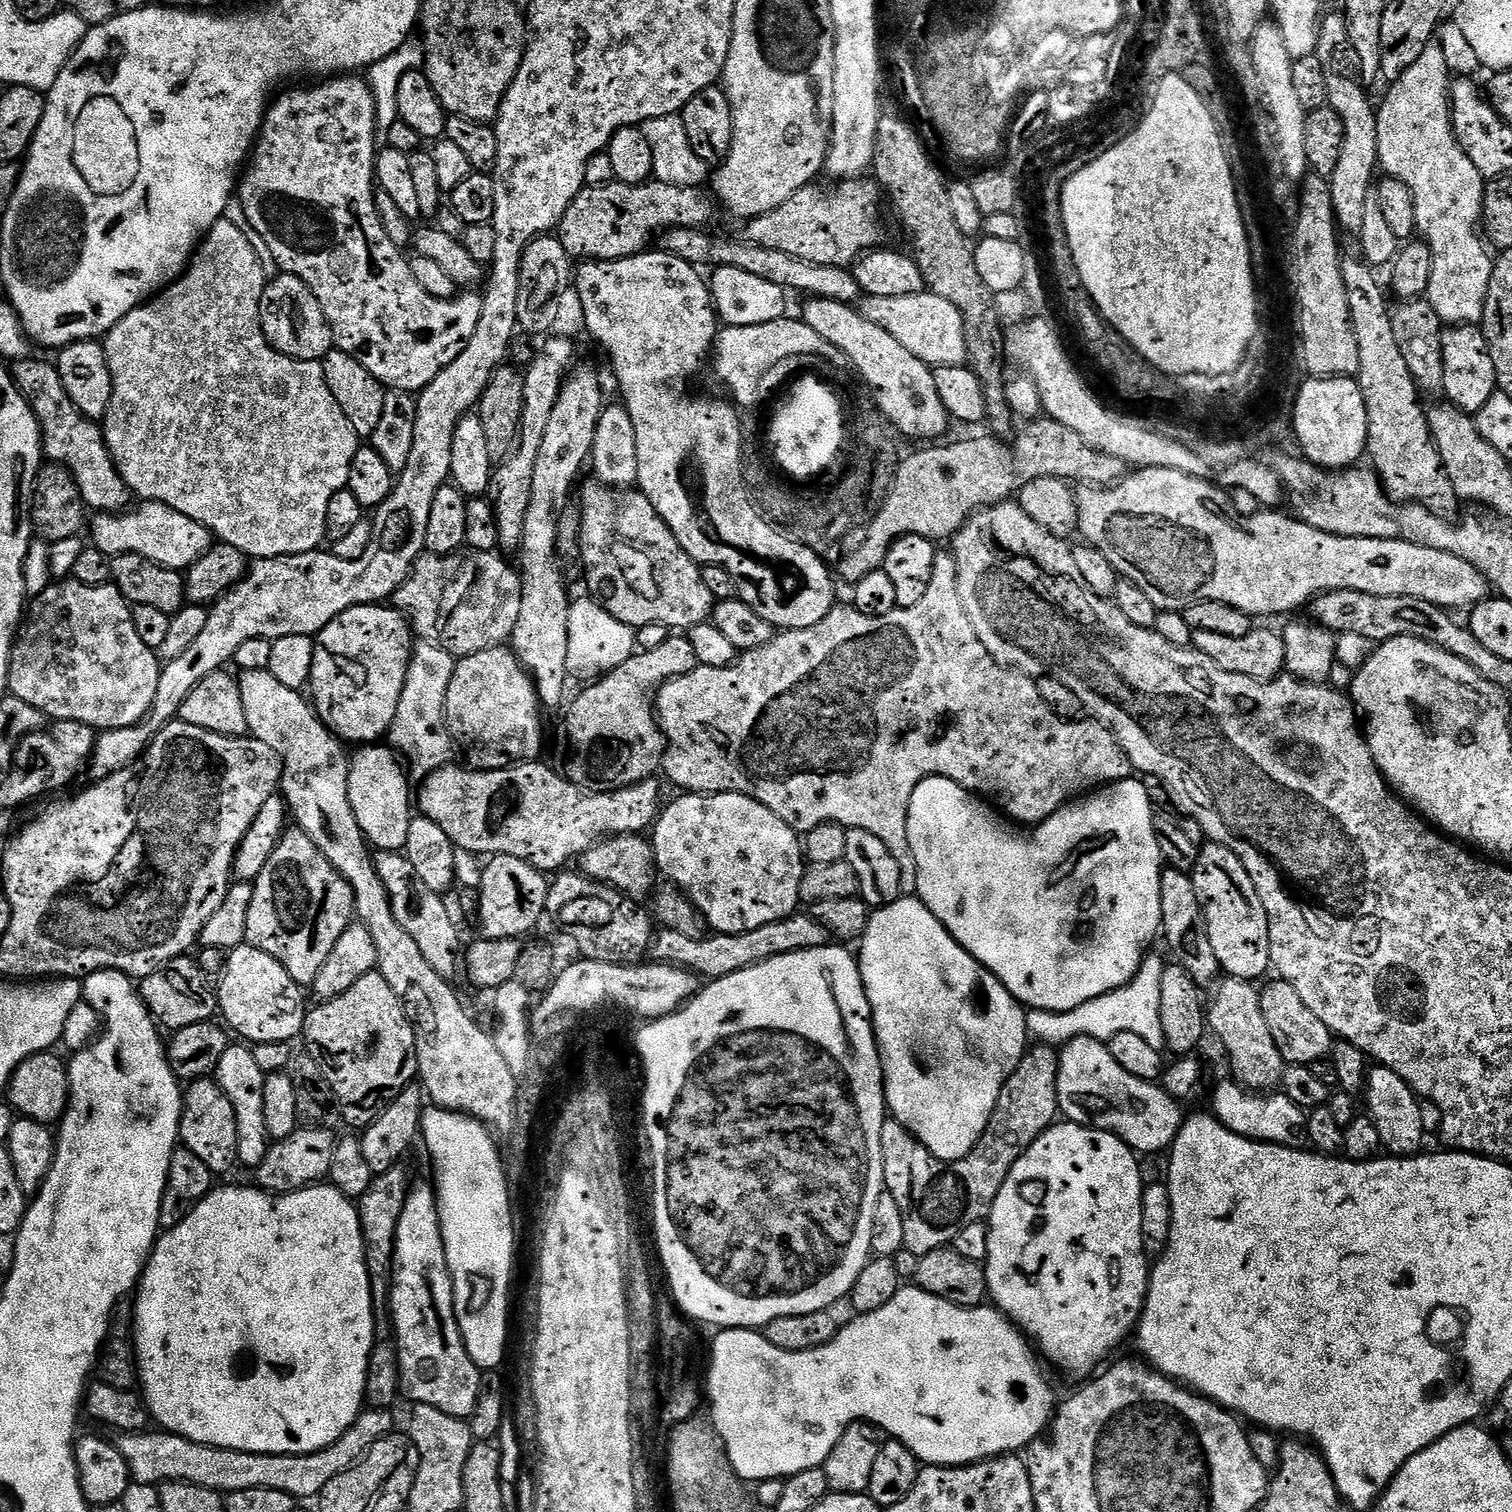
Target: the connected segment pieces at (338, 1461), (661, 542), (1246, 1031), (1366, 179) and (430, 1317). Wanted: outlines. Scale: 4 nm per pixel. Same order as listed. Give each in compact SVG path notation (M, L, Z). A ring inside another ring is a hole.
M368 1408L360 1413L358 1419L330 1446L318 1450L314 1454L254 1454L253 1452L239 1452L206 1446L198 1442L190 1442L173 1432L163 1430L145 1430L142 1432L126 1432L115 1437L114 1443L122 1458L126 1458L126 1466L130 1466L130 1474L137 1484L151 1484L159 1486L168 1482L183 1482L194 1486L206 1486L210 1490L227 1494L238 1490L254 1490L254 1486L266 1486L266 1490L282 1490L285 1494L296 1497L297 1501L304 1502L319 1497L320 1491L326 1482L334 1482L338 1474L346 1474L346 1470L353 1468L382 1438L393 1435L391 1411L382 1408Z
M591 482L584 489L581 487L578 492L578 503L581 508L581 534L580 548L582 562L584 563L583 579L587 582L587 591L591 593L595 599L599 600L604 605L604 609L610 614L614 614L614 618L618 618L618 622L626 622L632 628L639 630L642 627L650 626L651 624L661 624L669 630L687 630L694 627L696 624L705 623L711 617L714 607L714 601L708 585L702 582L701 567L696 564L691 556L686 554L686 550L678 542L678 538L674 538L674 534L660 519L658 510L654 510L654 506L650 502L650 498L646 498L643 492L639 490L621 490L619 488L610 488L607 484L599 482Z
M1224 978L1215 989L1216 997L1211 997L1206 1008L1208 1028L1224 1043L1228 1055L1231 1075L1249 1090L1272 1090L1281 1083L1286 1067L1285 1053L1274 1040L1266 1017L1262 1014L1260 988L1250 980ZM1217 991L1217 992L1216 992Z
M1329 83L1328 107L1335 110L1338 118L1342 118L1344 127L1344 142L1342 154L1338 156L1338 166L1330 177L1332 185L1332 201L1336 223L1352 234L1359 234L1362 230L1362 220L1366 218L1366 198L1373 191L1372 175L1378 172L1380 159L1378 158L1378 122L1374 100L1367 96L1365 85Z
M413 1183L408 1190L406 1206L402 1206L402 1218L398 1218L398 1230L394 1238L392 1259L392 1321L396 1331L398 1362L400 1363L400 1391L409 1396L412 1404L438 1406L459 1420L467 1420L478 1406L482 1369L470 1358L456 1317L454 1286L448 1269L446 1246L442 1238L440 1207L436 1201L436 1189L431 1183Z

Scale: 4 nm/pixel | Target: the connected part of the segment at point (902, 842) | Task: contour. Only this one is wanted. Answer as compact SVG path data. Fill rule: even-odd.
M940 550L937 551L936 561L934 562L934 574L930 578L930 590L926 590L926 594L918 603L909 608L895 608L890 614L882 614L881 616L871 616L870 614L862 614L854 606L837 606L830 610L830 614L826 614L826 618L822 618L822 622L818 622L814 626L806 626L805 628L790 628L781 631L778 635L769 641L768 644L762 645L758 649L750 649L748 651L741 651L737 655L736 663L726 666L725 668L715 668L714 666L706 666L705 668L695 668L690 674L679 676L673 680L668 681L667 684L660 685L655 697L654 707L658 717L660 731L664 733L666 741L664 745L664 763L662 765L663 775L668 775L668 780L672 784L677 784L680 790L688 794L711 794L714 792L737 792L743 796L754 798L762 806L766 806L766 810L774 810L774 814L778 814L778 818L782 818L782 822L786 822L786 826L790 826L798 834L807 834L810 830L814 830L823 824L841 824L844 829L857 828L858 830L866 830L866 834L874 834L874 838L879 838L886 850L890 850L890 854L894 854L894 862L898 862L898 870L902 874L902 893L905 897L912 898L916 896L916 883L918 882L918 866L912 857L910 850L910 838L906 834L906 822L908 821L908 811L910 810L910 798L914 798L914 790L918 790L918 786L926 778L931 776L941 776L942 778L950 778L954 782L965 786L976 786L972 784L984 784L983 795L997 796L998 799L1004 803L1002 812L1009 821L1015 822L1017 825L1035 826L1041 824L1046 818L1050 818L1050 814L1054 814L1059 808L1064 807L1065 804L1083 797L1085 794L1091 793L1093 790L1099 790L1109 784L1116 784L1120 780L1127 780L1133 775L1134 769L1128 760L1128 755L1122 750L1122 746L1116 741L1116 736L1104 724L1100 723L1095 718L1077 718L1074 720L1063 720L1063 718L1053 710L1046 702L1046 698L1042 698L1042 694L1038 694L1038 686L1033 677L1026 675L1024 672L1015 668L1008 668L1005 664L1000 664L990 654L990 650L986 650L986 646L982 644L978 638L978 634L974 632L974 625L970 622L970 614L966 614L966 606L962 604L962 598L958 592L958 566L956 565L956 558L951 551Z

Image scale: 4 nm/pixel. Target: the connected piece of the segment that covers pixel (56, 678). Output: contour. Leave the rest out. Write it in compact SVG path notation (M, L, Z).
M68 578L53 583L42 595L35 597L27 609L27 623L21 627L12 646L8 692L34 706L34 710L52 722L73 720L97 730L134 726L154 706L162 661L154 649L138 638L132 610L133 605L111 582L86 585Z

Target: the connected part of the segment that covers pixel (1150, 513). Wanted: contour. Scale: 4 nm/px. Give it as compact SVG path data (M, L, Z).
M1142 468L1133 471L1131 474L1125 475L1124 479L1107 486L1084 486L1076 492L1076 505L1078 506L1078 532L1082 537L1084 535L1083 543L1089 548L1097 548L1102 554L1106 554L1106 562L1110 562L1110 566L1114 566L1117 577L1123 578L1125 581L1133 583L1134 586L1138 586L1142 590L1143 594L1146 594L1148 598L1153 602L1154 606L1158 610L1166 612L1183 612L1184 609L1188 608L1192 604L1198 602L1226 602L1230 606L1234 606L1234 610L1242 610L1250 617L1259 618L1259 616L1272 616L1275 612L1292 612L1295 608L1300 608L1307 605L1309 602L1316 599L1317 596L1322 592L1337 592L1338 590L1358 590L1362 594L1374 594L1375 596L1405 596L1406 598L1422 598L1426 602L1430 602L1434 606L1443 608L1445 610L1457 610L1456 608L1466 608L1466 610L1472 610L1477 604L1483 603L1484 600L1489 599L1490 596L1490 585L1485 576L1480 573L1474 566L1470 566L1470 562L1466 562L1466 558L1458 558L1455 554L1446 554L1446 550L1430 550L1430 546L1418 546L1414 542L1402 542L1401 540L1383 540L1382 538L1354 538L1353 536L1335 536L1329 532L1323 532L1304 523L1303 521L1296 518L1295 515L1288 514L1283 516L1280 510L1261 510L1254 513L1253 516L1243 516L1235 509L1232 504L1229 493L1224 488L1217 486L1215 483L1207 484L1207 479L1198 476L1188 476L1184 472L1179 472L1173 468Z

